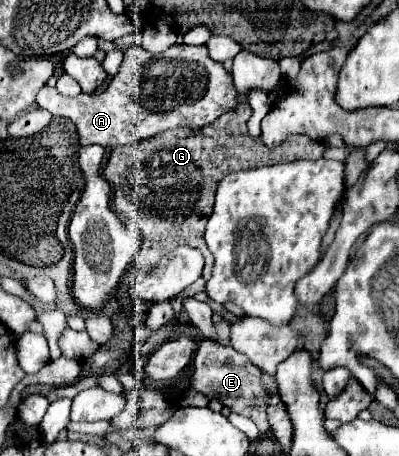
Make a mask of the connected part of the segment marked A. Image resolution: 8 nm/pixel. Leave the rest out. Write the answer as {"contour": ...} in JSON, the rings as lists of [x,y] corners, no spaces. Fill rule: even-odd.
{"contour":[[[173,44],[159,56],[149,54],[141,46],[129,46],[119,74],[113,76],[103,94],[67,98],[55,88],[43,86],[37,94],[37,104],[53,116],[71,120],[81,146],[99,144],[115,148],[133,146],[175,128],[201,130],[221,114],[231,112],[239,102],[231,72],[227,72],[221,62],[211,60],[203,46]]]}

